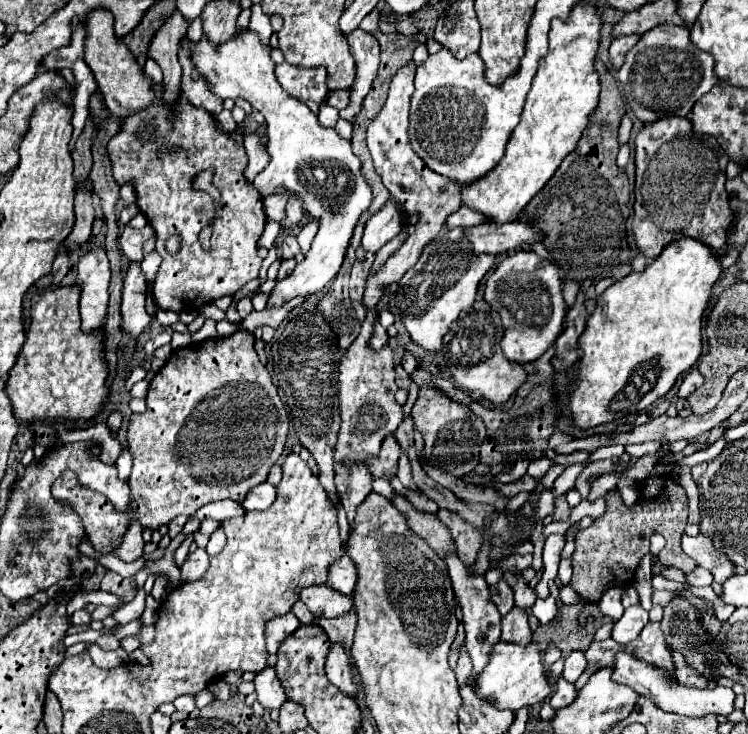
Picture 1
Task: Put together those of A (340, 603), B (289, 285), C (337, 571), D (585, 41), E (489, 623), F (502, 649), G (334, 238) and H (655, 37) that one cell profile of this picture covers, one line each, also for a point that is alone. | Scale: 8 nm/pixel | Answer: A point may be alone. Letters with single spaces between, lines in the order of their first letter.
A
B G
C
D
E
F
H

